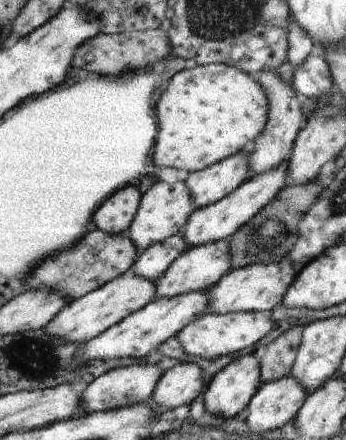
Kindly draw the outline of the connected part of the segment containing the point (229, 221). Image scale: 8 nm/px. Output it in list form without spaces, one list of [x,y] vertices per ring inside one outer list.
[[[288,159],[271,172],[267,171],[257,176],[251,175],[245,184],[217,203],[195,209],[181,231],[187,249],[222,240],[229,241],[243,225],[252,221],[253,217],[256,217],[257,213],[260,213],[261,209],[265,208],[265,205],[268,205],[269,201],[272,201],[287,185],[289,185]]]

